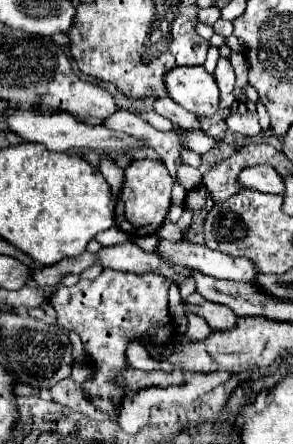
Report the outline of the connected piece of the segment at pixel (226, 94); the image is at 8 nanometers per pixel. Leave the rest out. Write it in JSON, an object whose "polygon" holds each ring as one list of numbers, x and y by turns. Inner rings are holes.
{"polygon":[[221,58,215,68,215,80,221,92,221,108,231,108,235,102,235,72,229,58]]}

